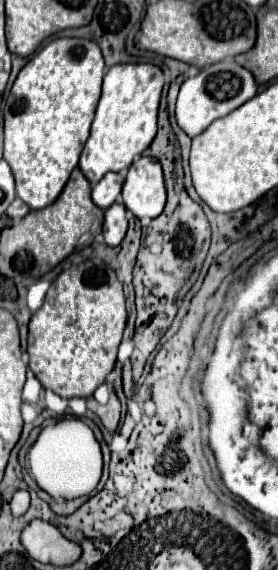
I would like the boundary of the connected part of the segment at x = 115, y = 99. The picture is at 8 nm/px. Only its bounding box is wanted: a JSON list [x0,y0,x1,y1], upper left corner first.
[80,64,164,186]

